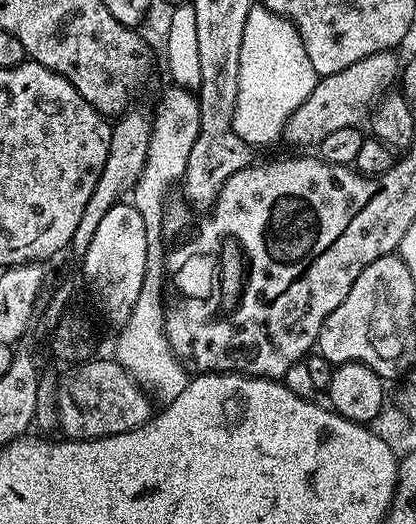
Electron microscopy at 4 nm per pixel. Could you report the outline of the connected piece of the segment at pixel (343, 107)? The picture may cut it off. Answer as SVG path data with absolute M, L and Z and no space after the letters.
M380 51L371 57L363 57L363 61L355 61L355 65L347 69L339 69L339 73L320 76L307 101L303 101L285 122L284 138L301 147L312 148L339 129L364 124L379 96L388 92L393 82L398 82L399 63L397 65L395 56L393 51Z

